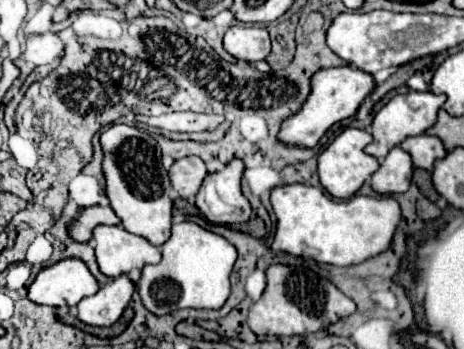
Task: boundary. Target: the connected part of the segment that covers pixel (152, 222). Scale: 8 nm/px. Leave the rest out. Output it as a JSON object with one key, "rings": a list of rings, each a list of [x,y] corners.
{"rings":[[[112,124],[100,134],[100,144],[104,152],[102,172],[106,178],[106,196],[112,210],[128,232],[146,238],[154,246],[162,246],[172,228],[172,200],[168,196],[170,180],[160,162],[158,142],[136,126]]]}

